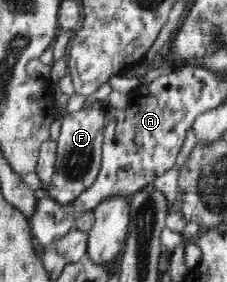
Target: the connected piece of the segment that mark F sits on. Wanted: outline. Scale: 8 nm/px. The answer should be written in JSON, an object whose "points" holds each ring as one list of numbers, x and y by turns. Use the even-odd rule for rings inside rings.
{"points":[[100,107,82,108,60,120,60,135,57,139,55,173,47,182,48,194,58,203,72,203,99,175,103,154,104,117,107,110]]}

